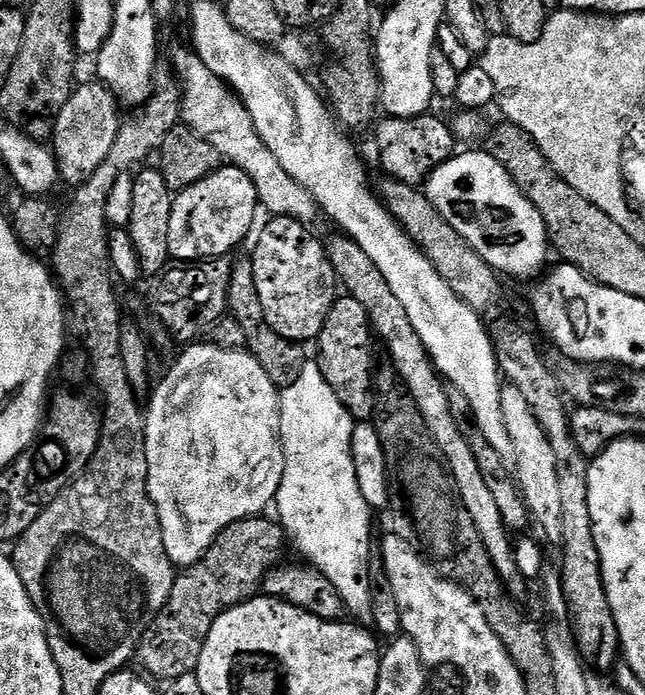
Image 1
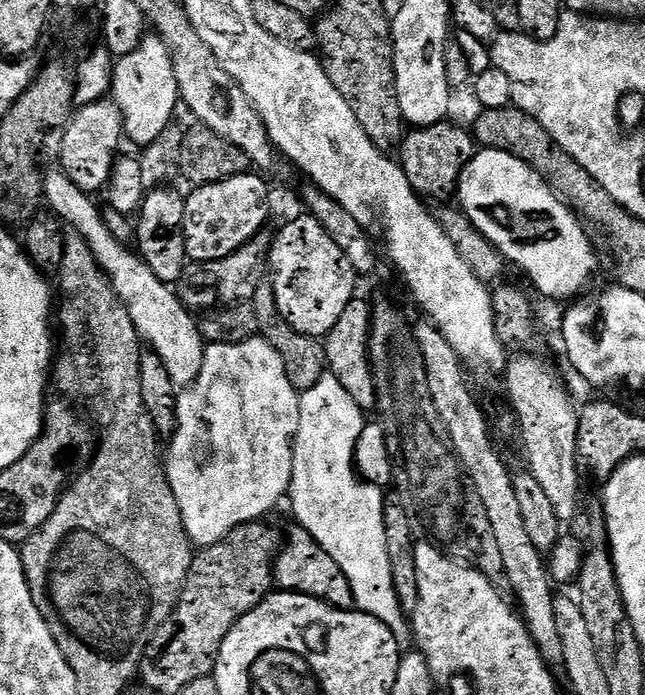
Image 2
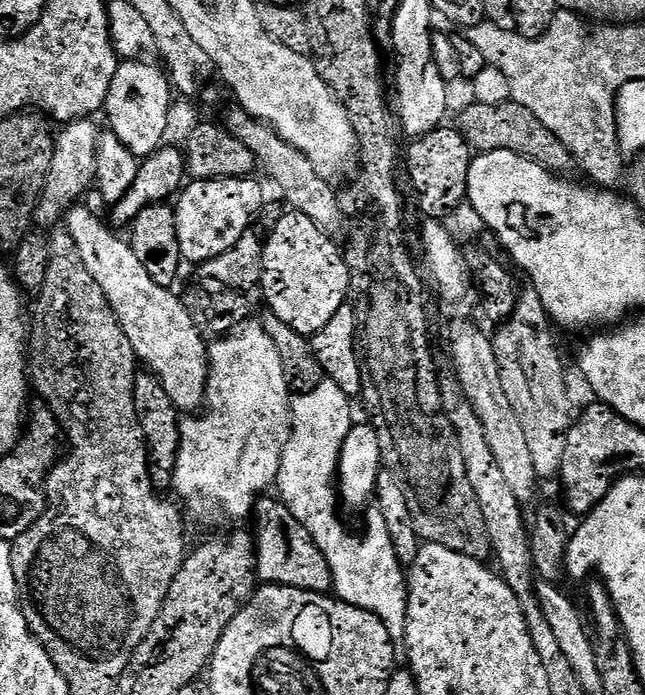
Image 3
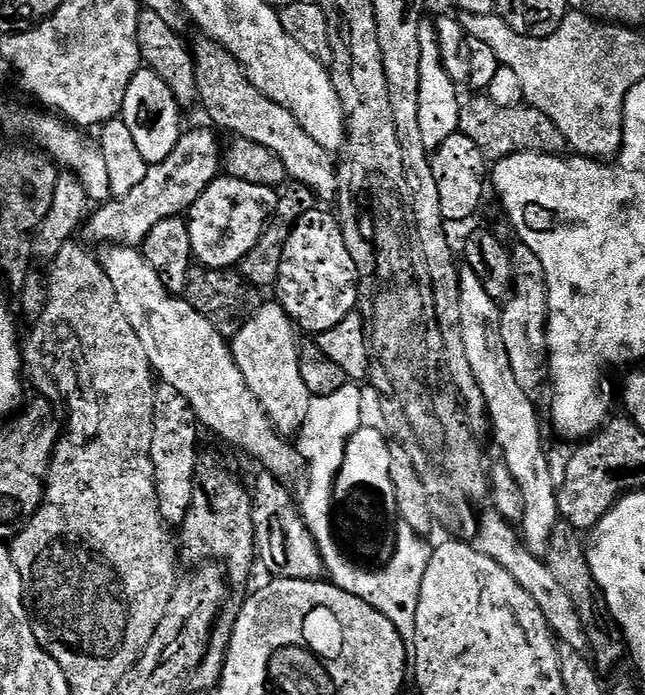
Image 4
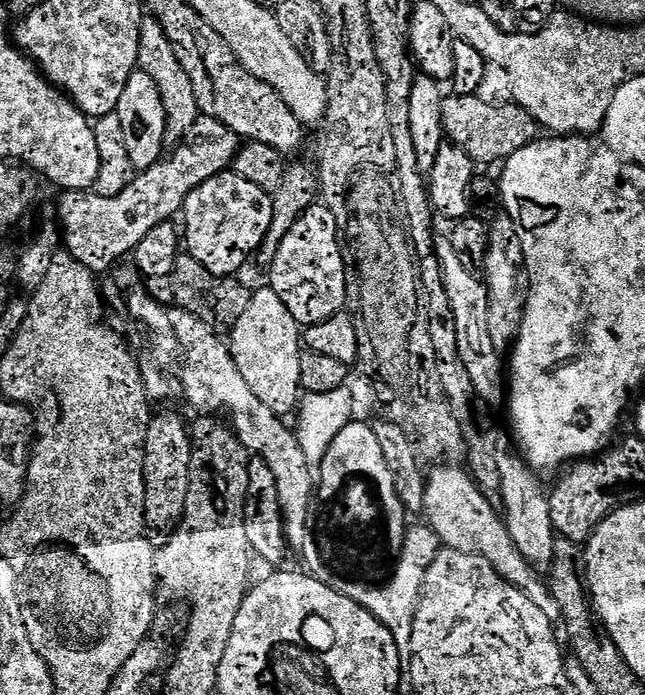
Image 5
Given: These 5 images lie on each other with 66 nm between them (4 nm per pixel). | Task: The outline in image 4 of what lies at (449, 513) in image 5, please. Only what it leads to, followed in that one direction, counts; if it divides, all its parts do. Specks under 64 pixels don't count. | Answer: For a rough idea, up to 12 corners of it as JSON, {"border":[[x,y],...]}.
{"border":[[489,510],[474,547],[530,594],[561,645],[588,642],[562,582]]}

